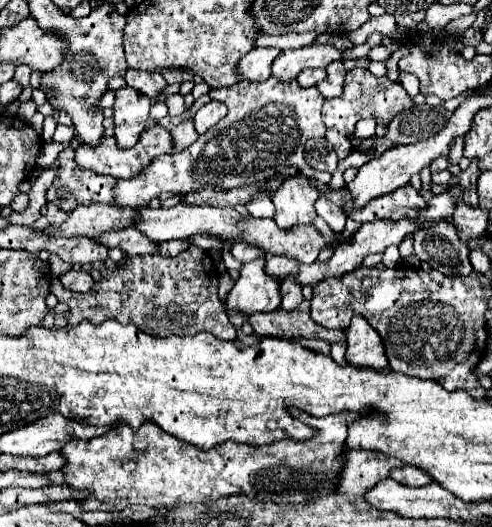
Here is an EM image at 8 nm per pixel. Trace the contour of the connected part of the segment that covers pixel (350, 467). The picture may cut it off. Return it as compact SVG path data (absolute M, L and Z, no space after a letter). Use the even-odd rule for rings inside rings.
M343 451L343 469L339 475L339 495L365 495L379 479L389 477L393 467L403 467L399 459L387 457L377 451Z

